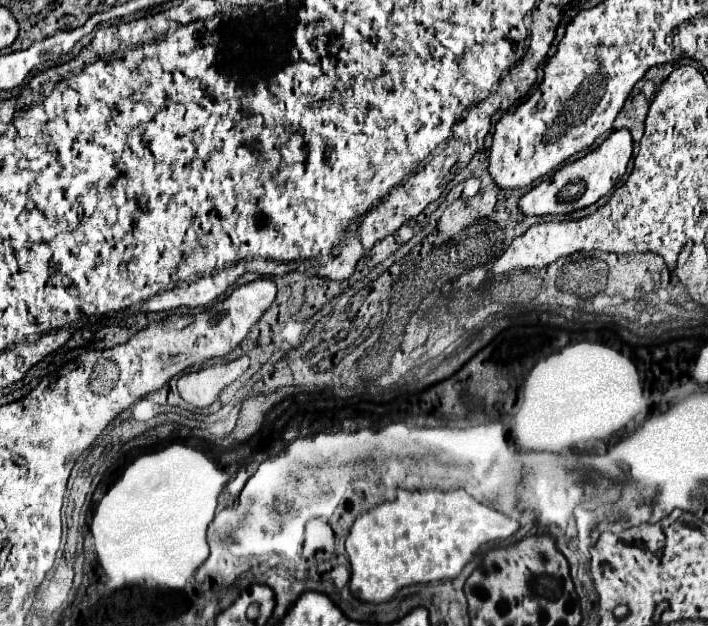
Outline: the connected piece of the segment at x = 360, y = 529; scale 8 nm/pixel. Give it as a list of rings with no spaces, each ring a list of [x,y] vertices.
[[[414,490],[400,492],[396,500],[384,502],[374,510],[356,518],[346,538],[346,552],[350,558],[350,590],[358,600],[364,602],[386,602],[400,588],[410,584],[428,584],[436,580],[456,578],[462,568],[470,562],[474,552],[494,540],[506,540],[518,530],[518,520],[512,520],[468,496],[464,490]]]

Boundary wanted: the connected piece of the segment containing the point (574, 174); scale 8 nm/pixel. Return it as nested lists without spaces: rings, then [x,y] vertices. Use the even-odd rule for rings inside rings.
[[[628,128],[614,130],[602,144],[600,148],[592,150],[584,158],[562,166],[554,176],[542,180],[538,186],[534,186],[528,194],[520,198],[520,210],[526,216],[560,216],[560,214],[570,214],[580,208],[588,208],[594,202],[598,202],[602,196],[606,196],[616,182],[624,176],[626,166],[632,158],[634,150],[634,140]]]

